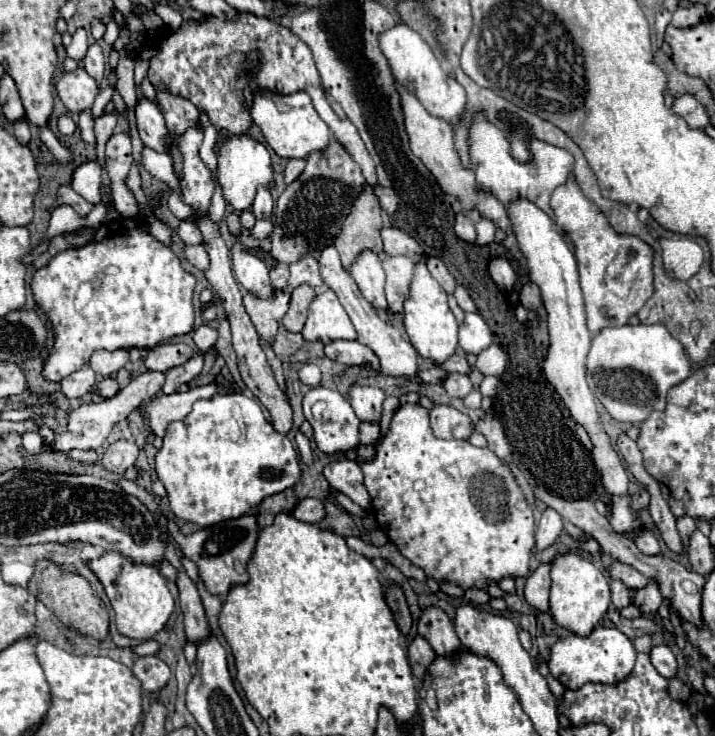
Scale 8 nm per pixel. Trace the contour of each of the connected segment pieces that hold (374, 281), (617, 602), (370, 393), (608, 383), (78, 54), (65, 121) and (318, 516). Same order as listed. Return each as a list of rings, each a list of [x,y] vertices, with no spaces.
[[[363,251],[357,257],[357,263],[351,267],[351,277],[357,283],[363,297],[375,307],[387,311],[387,299],[383,293],[385,285],[385,271],[381,267],[379,257],[373,251]]]
[[[619,579],[611,581],[611,591],[613,591],[613,605],[617,609],[623,609],[631,603],[631,591]]]
[[[355,383],[349,387],[347,395],[349,395],[349,401],[355,409],[355,415],[361,421],[377,423],[381,419],[381,405],[385,401],[385,393],[381,389]]]
[[[621,325],[621,327],[607,327],[601,329],[591,339],[591,351],[587,355],[587,383],[593,395],[603,403],[609,415],[621,423],[639,425],[649,417],[653,411],[665,409],[667,391],[681,381],[685,381],[691,373],[691,363],[685,355],[683,345],[663,327],[663,325]]]
[[[77,29],[73,33],[73,41],[71,45],[67,47],[67,55],[75,61],[83,59],[85,57],[85,51],[87,51],[87,31],[85,29]]]
[[[63,115],[58,120],[58,129],[63,136],[70,136],[77,129],[77,125],[70,116]]]
[[[301,499],[297,503],[297,507],[293,509],[293,517],[299,519],[299,521],[305,521],[305,523],[319,523],[323,517],[325,517],[325,507],[323,507],[323,501],[319,499]]]

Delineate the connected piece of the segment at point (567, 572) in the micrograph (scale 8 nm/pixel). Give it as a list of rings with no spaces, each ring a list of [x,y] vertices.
[[[573,551],[555,555],[551,567],[551,593],[549,593],[549,613],[553,617],[553,623],[575,635],[587,637],[597,625],[603,623],[609,605],[611,605],[609,581],[589,557]]]

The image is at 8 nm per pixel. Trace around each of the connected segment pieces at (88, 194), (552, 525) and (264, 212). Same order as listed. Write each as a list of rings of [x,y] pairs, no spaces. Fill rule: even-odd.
[[[87,161],[75,169],[71,187],[89,203],[101,203],[101,167],[97,161]]]
[[[547,507],[543,511],[543,515],[541,515],[539,525],[537,525],[537,549],[543,551],[549,545],[553,545],[557,541],[557,537],[559,537],[561,531],[563,531],[563,519],[561,519],[561,515],[555,509]]]
[[[261,187],[261,191],[257,191],[257,197],[251,205],[251,211],[257,219],[271,219],[273,215],[273,199],[271,199],[271,193],[267,189]]]

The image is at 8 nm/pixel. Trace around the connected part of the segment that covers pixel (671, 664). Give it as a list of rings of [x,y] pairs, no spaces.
[[[657,645],[651,649],[651,663],[653,667],[665,677],[665,679],[673,679],[677,673],[677,659],[673,655],[673,651],[667,645]]]

